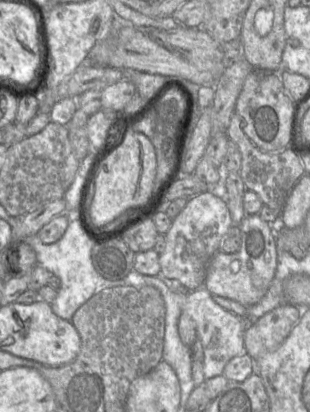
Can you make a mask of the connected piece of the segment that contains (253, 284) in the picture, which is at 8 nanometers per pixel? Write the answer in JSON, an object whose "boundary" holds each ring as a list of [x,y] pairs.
{"boundary":[[[259,214],[245,215],[238,225],[241,244],[235,253],[218,251],[211,258],[205,277],[204,287],[212,295],[234,300],[246,308],[257,304],[266,294],[277,268],[276,234],[270,223]]]}

